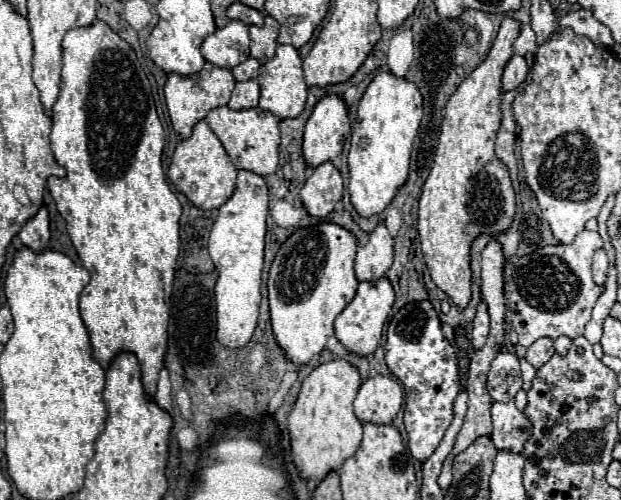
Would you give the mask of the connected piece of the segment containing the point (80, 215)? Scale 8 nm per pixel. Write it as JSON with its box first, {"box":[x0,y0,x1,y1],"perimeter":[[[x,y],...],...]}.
{"box":[47,19,181,397],"perimeter":[[[97,19],[87,27],[69,29],[61,41],[61,49],[63,71],[59,97],[51,109],[51,149],[55,161],[67,169],[67,175],[63,179],[49,177],[47,189],[51,191],[61,217],[67,221],[69,237],[83,267],[91,273],[91,281],[81,293],[79,309],[91,337],[95,359],[107,369],[109,361],[119,351],[135,353],[143,369],[145,391],[153,397],[167,349],[167,321],[179,255],[181,217],[181,205],[165,181],[161,163],[164,129],[155,111],[149,79],[141,69],[133,47],[107,23]]]}

